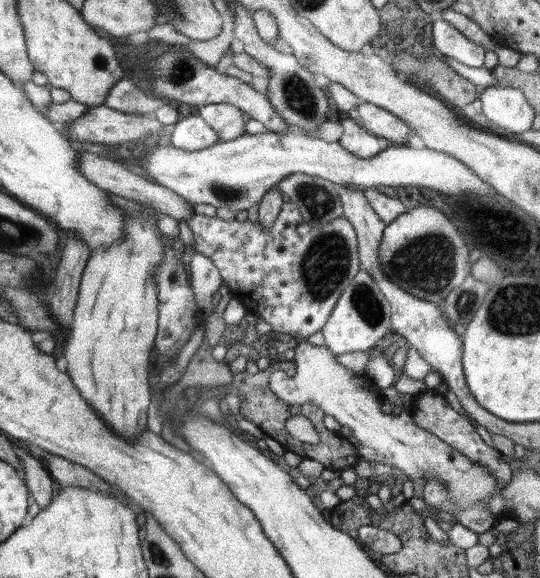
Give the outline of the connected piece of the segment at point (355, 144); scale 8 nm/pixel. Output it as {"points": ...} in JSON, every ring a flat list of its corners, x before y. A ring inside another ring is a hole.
{"points":[[355,116,341,121,343,127,342,136,337,141,357,159,370,160,380,154,382,145,380,137,370,133,366,127,362,127,355,120]]}

